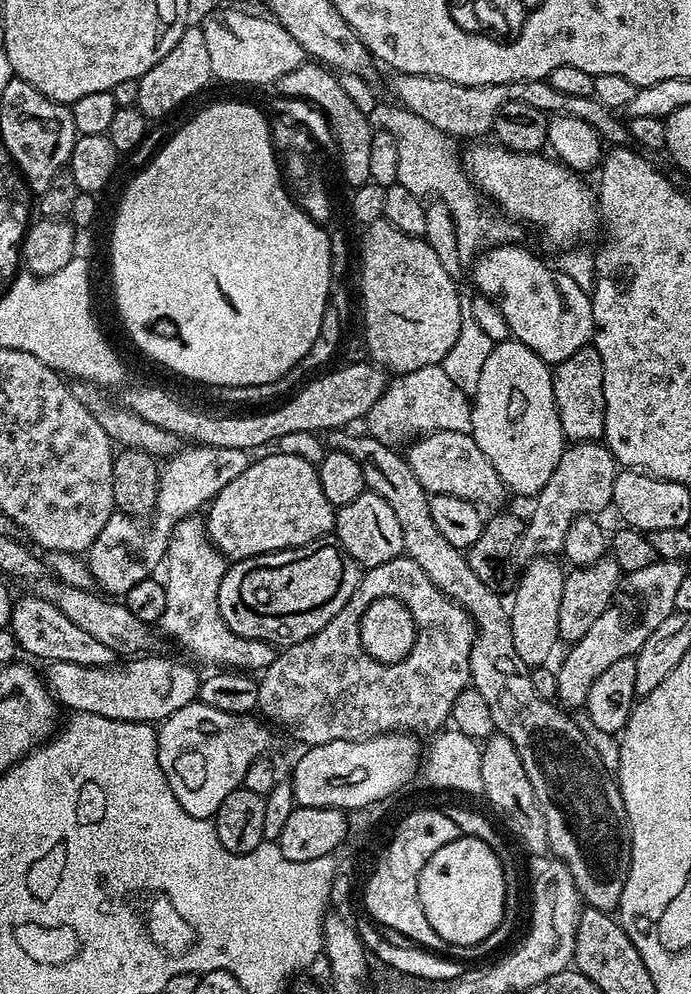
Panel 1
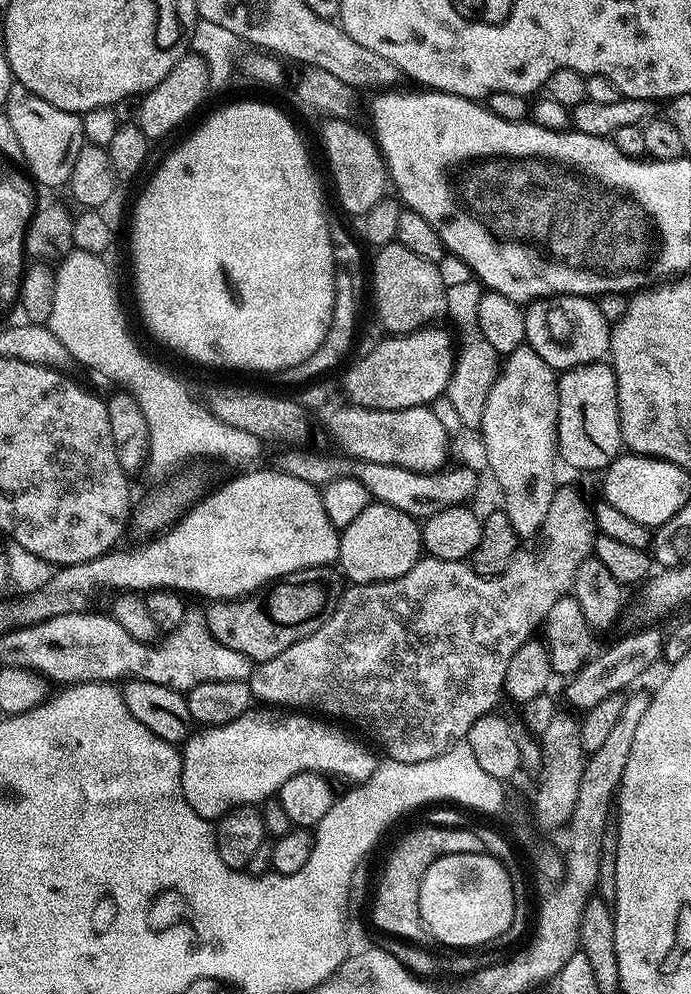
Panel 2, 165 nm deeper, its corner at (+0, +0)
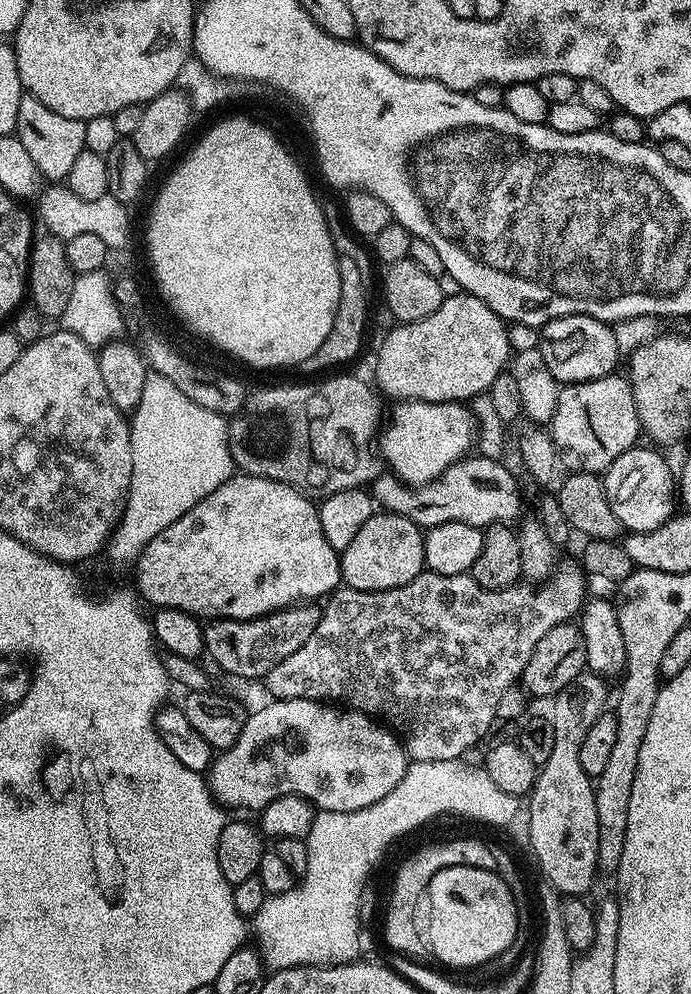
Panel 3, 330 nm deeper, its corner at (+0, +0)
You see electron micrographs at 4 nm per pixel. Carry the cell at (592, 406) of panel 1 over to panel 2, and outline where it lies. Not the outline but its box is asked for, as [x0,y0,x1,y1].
[556,360,622,473]

